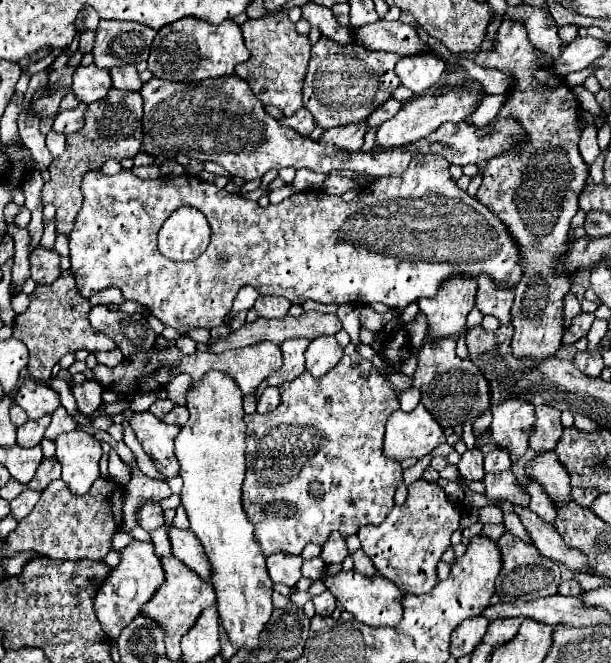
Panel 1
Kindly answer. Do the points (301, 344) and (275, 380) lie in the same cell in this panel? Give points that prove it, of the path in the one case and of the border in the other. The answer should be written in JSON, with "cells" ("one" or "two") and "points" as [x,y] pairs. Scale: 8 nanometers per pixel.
{"cells":"one","points":[[291,362]]}

